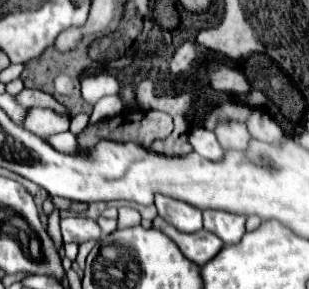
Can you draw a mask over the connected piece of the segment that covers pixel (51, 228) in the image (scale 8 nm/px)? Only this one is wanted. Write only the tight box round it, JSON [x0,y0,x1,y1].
[47,209,61,249]

